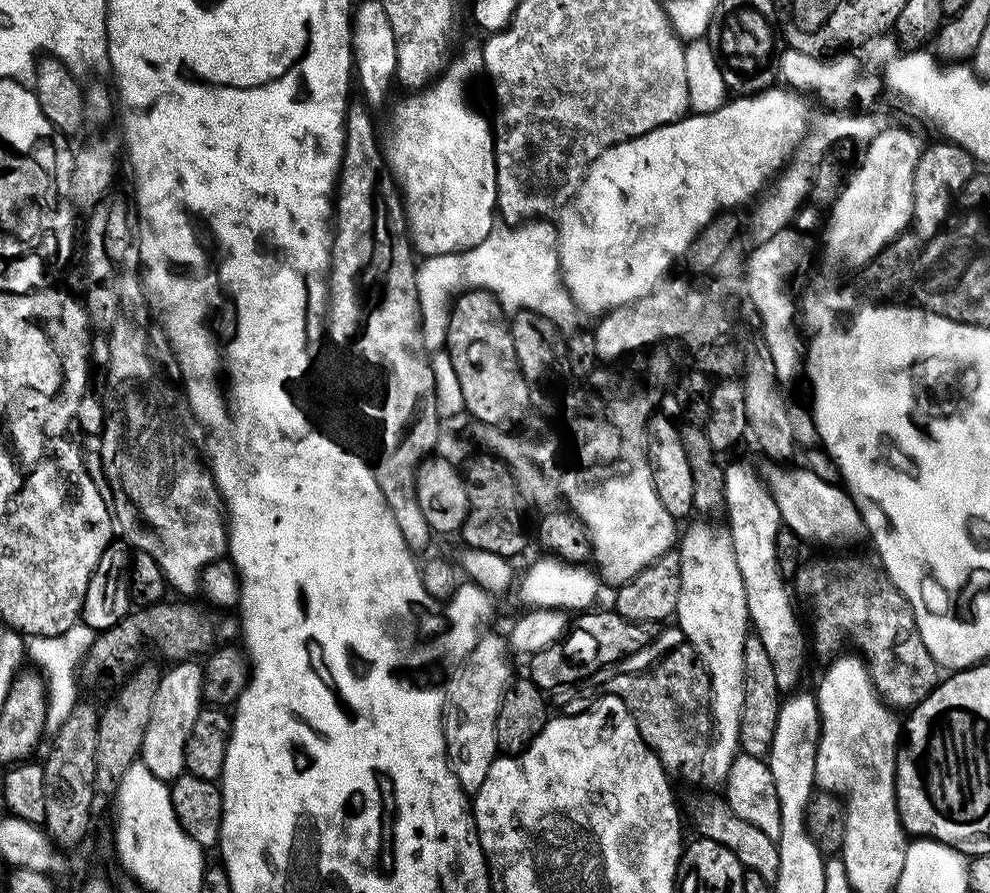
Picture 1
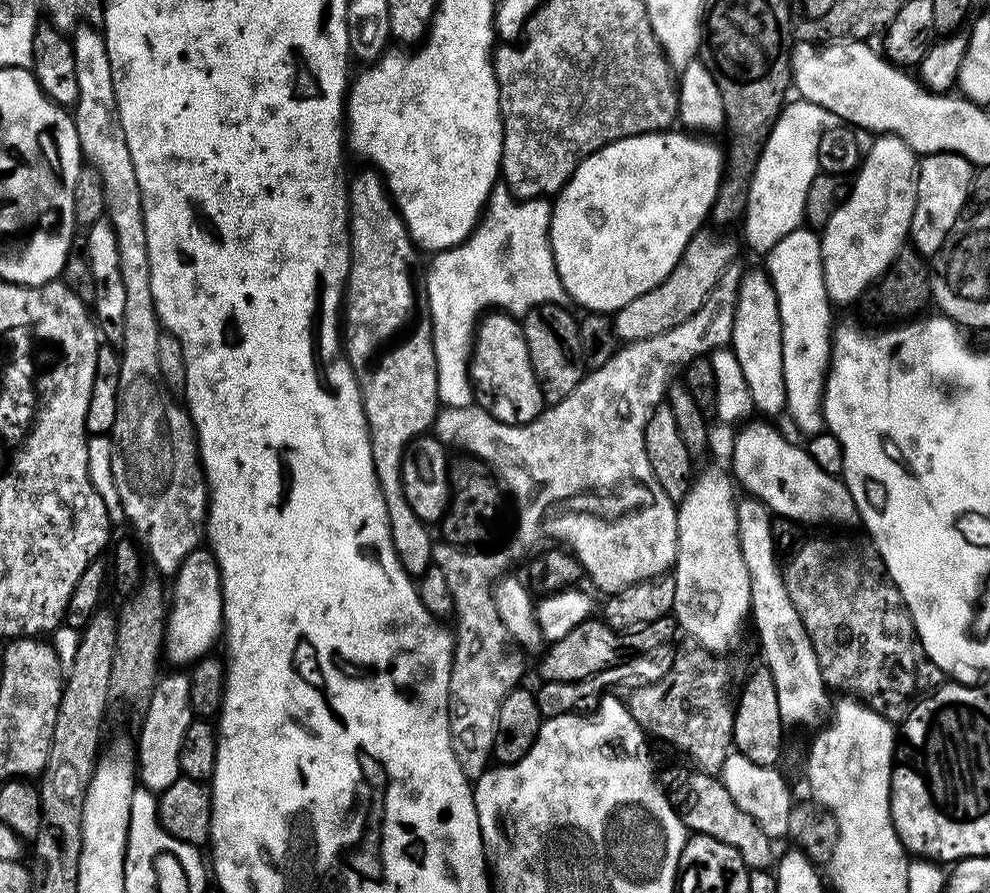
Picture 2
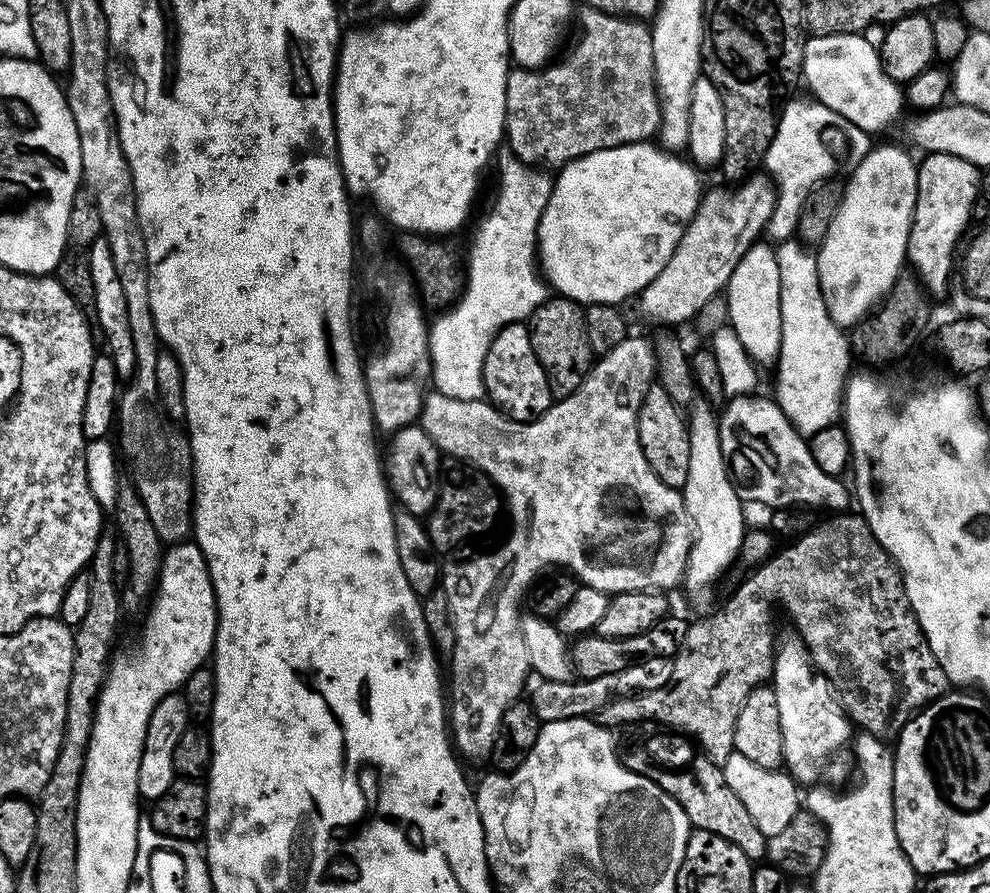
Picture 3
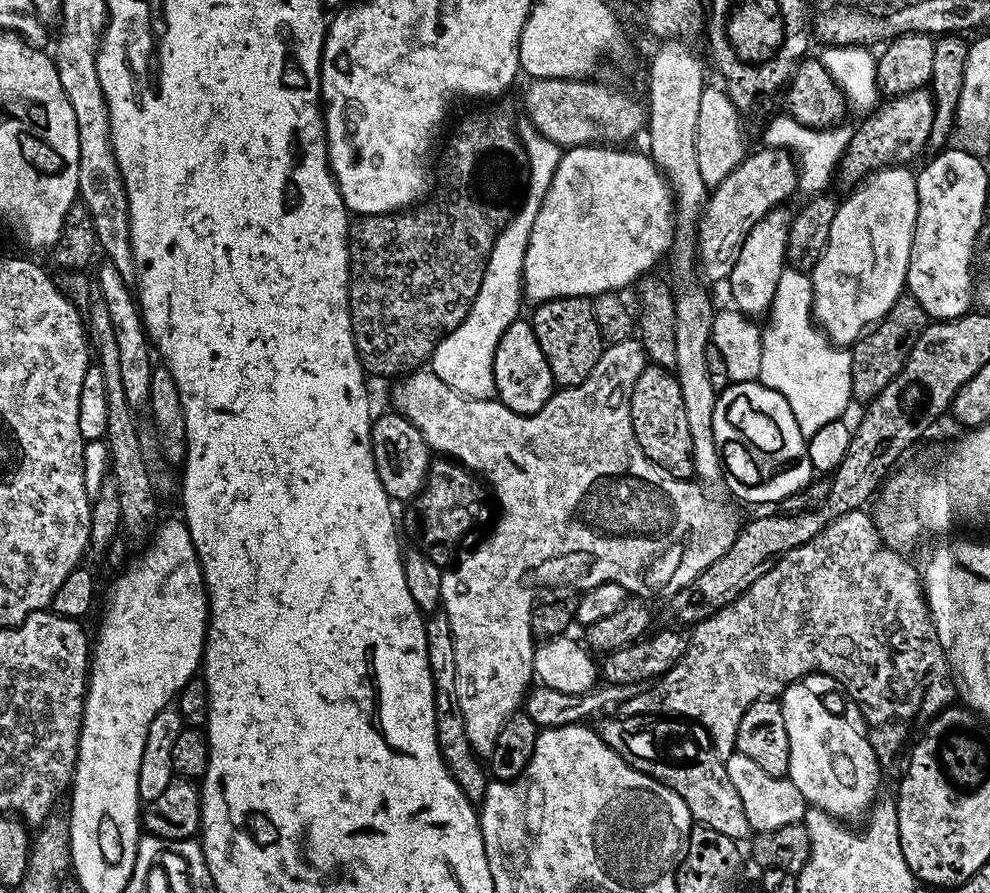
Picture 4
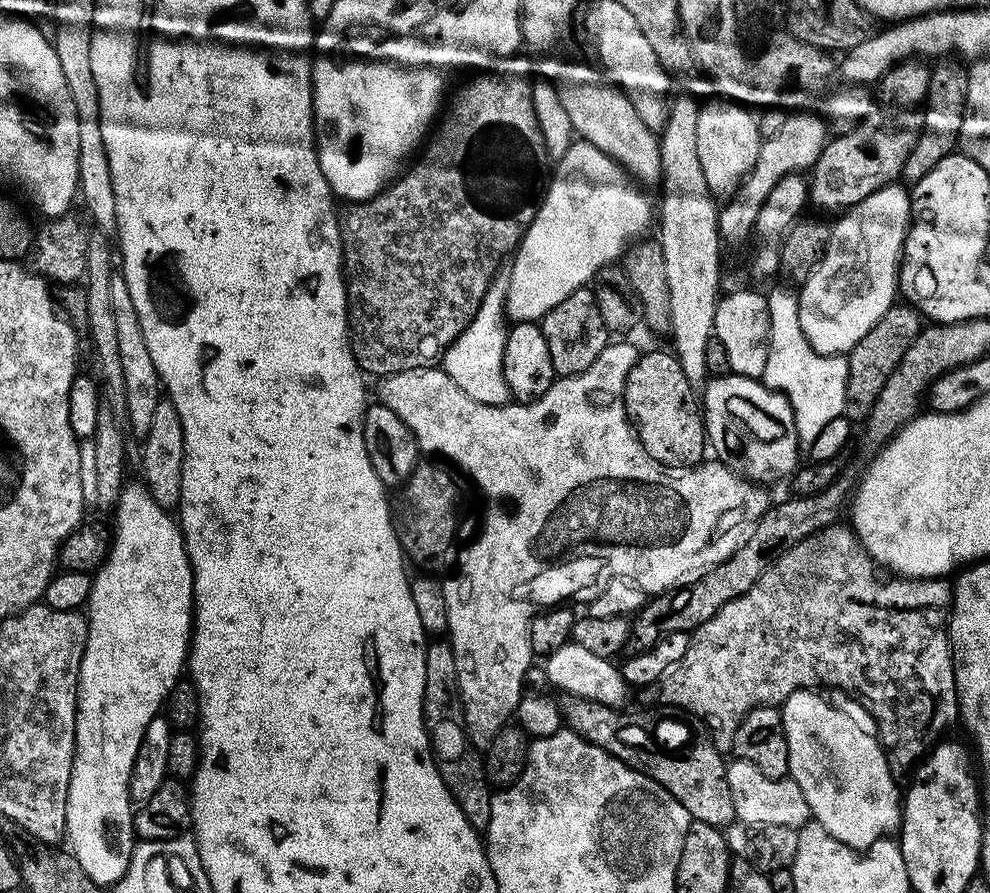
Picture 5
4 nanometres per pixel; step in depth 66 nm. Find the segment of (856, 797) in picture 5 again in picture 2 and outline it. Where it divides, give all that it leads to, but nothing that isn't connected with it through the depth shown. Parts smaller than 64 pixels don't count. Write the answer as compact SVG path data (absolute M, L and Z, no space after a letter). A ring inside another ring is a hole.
M744 498L736 505L738 532L742 558L746 562L746 570L752 583L751 623L756 623L756 632L760 635L760 652L764 655L763 663L774 674L774 690L778 690L778 710L782 714L785 725L812 724L820 716L824 707L827 709L829 689L824 682L818 658L814 654L814 646L810 642L810 634L806 634L806 626L802 626L802 618L798 618L798 610L794 610L794 602L790 602L790 594L784 585L781 565L776 565L776 544L772 541L772 520L768 508L760 500Z

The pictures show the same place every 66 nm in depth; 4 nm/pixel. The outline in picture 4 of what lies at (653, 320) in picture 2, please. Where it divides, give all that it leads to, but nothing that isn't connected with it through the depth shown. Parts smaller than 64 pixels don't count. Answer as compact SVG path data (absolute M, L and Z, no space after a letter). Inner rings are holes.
M761 147L761 152L745 155L741 162L722 182L711 189L707 204L700 215L695 239L698 241L698 268L708 280L727 281L734 262L746 242L746 234L771 208L783 205L784 199L797 191L798 168L787 151Z

